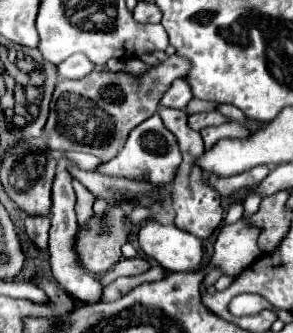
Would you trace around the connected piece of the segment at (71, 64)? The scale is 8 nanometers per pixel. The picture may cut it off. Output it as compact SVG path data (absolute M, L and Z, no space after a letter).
M70 56L66 58L64 62L60 62L58 66L58 76L64 80L64 78L84 78L86 74L90 74L90 70L94 70L94 64L86 58L86 56Z

